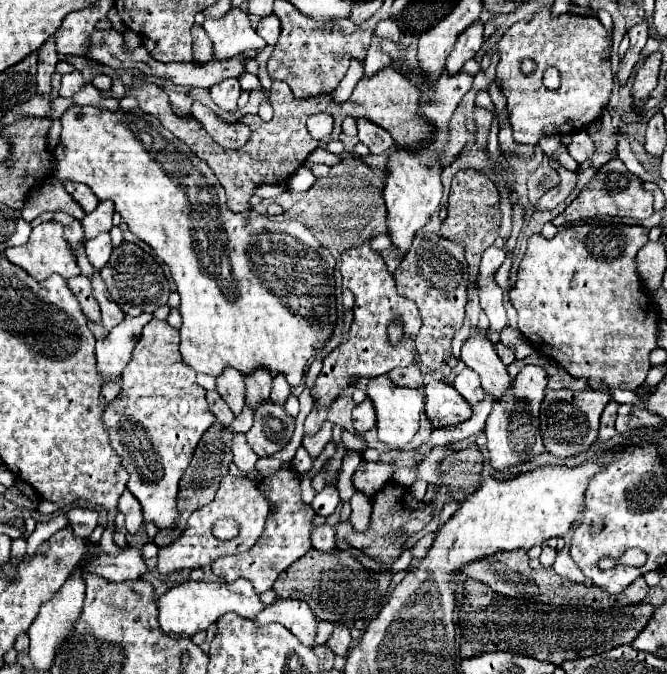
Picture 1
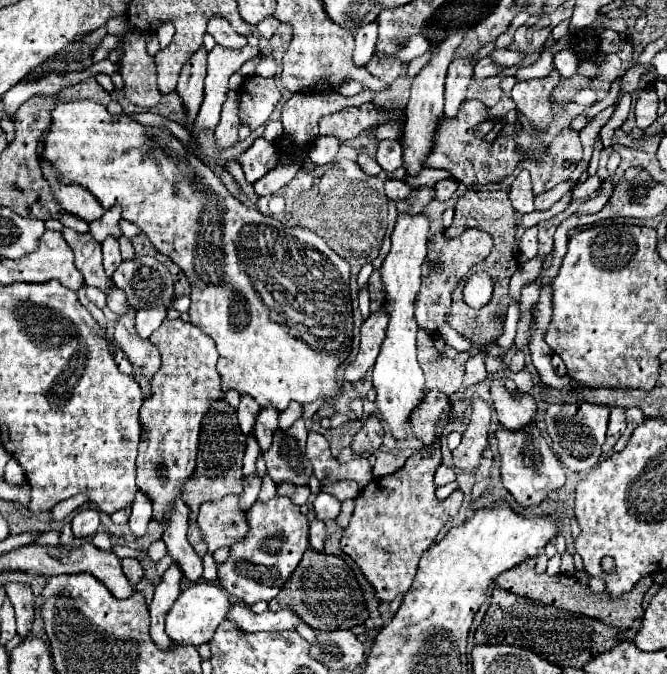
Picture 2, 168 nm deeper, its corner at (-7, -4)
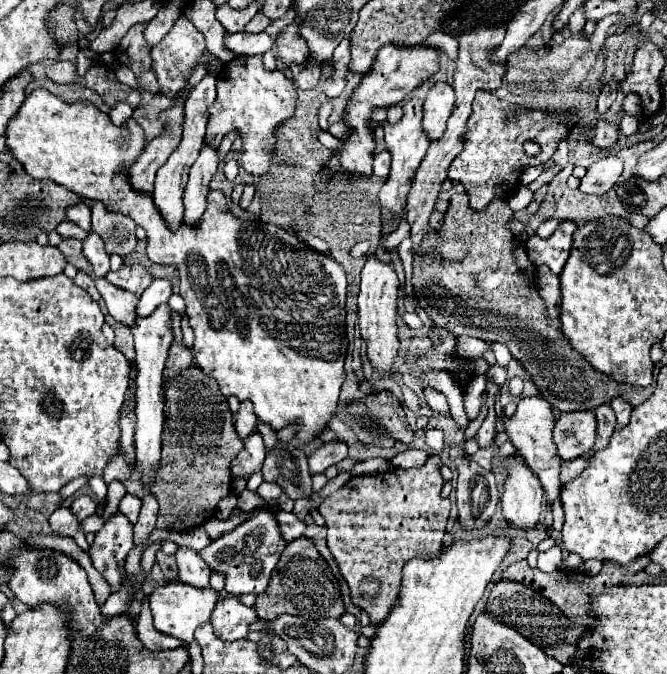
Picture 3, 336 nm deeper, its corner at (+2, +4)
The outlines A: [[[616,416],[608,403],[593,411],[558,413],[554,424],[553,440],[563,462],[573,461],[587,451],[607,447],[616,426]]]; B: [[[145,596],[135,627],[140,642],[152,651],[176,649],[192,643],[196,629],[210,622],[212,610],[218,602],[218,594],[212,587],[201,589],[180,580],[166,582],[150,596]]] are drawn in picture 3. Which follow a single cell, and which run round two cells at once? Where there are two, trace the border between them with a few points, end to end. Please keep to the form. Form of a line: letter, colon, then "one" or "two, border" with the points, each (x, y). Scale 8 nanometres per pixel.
A: two, border (593, 411), (596, 422), (593, 448)
B: two, border (149, 596), (148, 605), (153, 626), (165, 634), (174, 636), (185, 644)

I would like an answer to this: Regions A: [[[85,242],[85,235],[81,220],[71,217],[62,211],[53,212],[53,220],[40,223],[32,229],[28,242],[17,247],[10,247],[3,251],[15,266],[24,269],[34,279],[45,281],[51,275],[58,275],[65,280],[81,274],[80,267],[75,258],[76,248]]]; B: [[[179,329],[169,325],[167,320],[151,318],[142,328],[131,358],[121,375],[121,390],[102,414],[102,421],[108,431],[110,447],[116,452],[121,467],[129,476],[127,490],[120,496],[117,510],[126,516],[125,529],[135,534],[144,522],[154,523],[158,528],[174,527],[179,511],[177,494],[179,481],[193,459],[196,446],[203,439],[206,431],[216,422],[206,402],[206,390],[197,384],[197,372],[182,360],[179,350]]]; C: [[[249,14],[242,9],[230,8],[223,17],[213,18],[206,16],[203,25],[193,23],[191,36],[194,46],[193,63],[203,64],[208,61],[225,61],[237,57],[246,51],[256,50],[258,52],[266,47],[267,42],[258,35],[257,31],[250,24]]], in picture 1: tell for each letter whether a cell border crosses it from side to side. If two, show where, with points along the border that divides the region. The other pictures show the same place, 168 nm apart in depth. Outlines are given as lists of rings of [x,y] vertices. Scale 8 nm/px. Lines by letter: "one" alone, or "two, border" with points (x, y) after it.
A: two, border (52, 220), (56, 220), (63, 227), (63, 238), (74, 254)
B: two, border (127, 489), (141, 506), (145, 521)
C: two, border (202, 25), (203, 30), (213, 44), (213, 56), (215, 59)

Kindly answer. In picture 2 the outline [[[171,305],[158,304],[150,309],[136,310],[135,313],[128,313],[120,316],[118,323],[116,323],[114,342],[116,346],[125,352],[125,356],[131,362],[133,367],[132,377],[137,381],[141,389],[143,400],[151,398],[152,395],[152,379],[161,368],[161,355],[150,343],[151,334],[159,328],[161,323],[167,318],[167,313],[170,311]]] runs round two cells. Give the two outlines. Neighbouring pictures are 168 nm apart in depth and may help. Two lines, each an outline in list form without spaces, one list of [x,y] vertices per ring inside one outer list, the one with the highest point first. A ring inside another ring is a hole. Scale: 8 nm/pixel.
[[[158,304],[150,309],[136,310],[135,328],[142,339],[150,340],[151,334],[159,328],[167,318],[171,305]]]
[[[135,313],[120,316],[116,323],[114,342],[125,352],[133,367],[132,377],[141,389],[143,400],[151,398],[152,379],[161,368],[161,355],[153,343],[142,339],[135,328]]]

